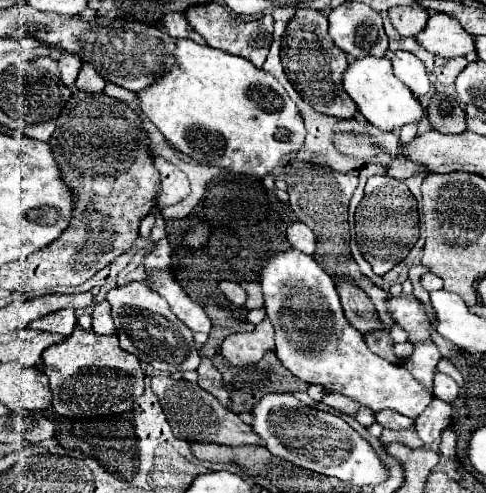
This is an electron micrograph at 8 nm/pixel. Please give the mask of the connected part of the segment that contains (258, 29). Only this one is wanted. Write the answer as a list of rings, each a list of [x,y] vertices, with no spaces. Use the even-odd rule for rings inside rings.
[[[203,2],[203,4],[195,4],[195,6],[187,8],[185,16],[187,16],[191,28],[197,34],[201,34],[209,46],[237,54],[237,56],[243,56],[249,62],[253,62],[257,68],[263,66],[267,52],[269,52],[269,46],[273,42],[273,18],[271,18],[271,14],[265,14],[259,20],[243,22],[237,16],[231,16],[231,12],[217,2]]]

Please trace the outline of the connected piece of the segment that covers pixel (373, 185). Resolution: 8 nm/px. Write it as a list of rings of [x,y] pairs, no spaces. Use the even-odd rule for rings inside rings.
[[[371,176],[365,186],[365,196],[355,210],[355,234],[363,258],[371,264],[377,276],[387,274],[397,266],[419,238],[417,200],[409,188],[391,176]]]

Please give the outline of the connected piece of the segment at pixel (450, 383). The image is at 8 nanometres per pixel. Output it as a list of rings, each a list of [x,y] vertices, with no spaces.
[[[435,372],[435,382],[433,382],[433,396],[435,398],[441,398],[445,402],[453,402],[457,398],[457,392],[459,392],[459,386],[453,378],[449,378],[441,372]]]

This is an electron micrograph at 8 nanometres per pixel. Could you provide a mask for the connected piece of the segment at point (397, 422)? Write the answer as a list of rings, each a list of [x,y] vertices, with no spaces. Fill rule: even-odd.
[[[381,410],[381,412],[377,412],[377,422],[383,428],[391,428],[391,430],[405,430],[405,428],[409,428],[413,424],[411,418],[401,416],[399,412],[393,412],[393,410]]]

